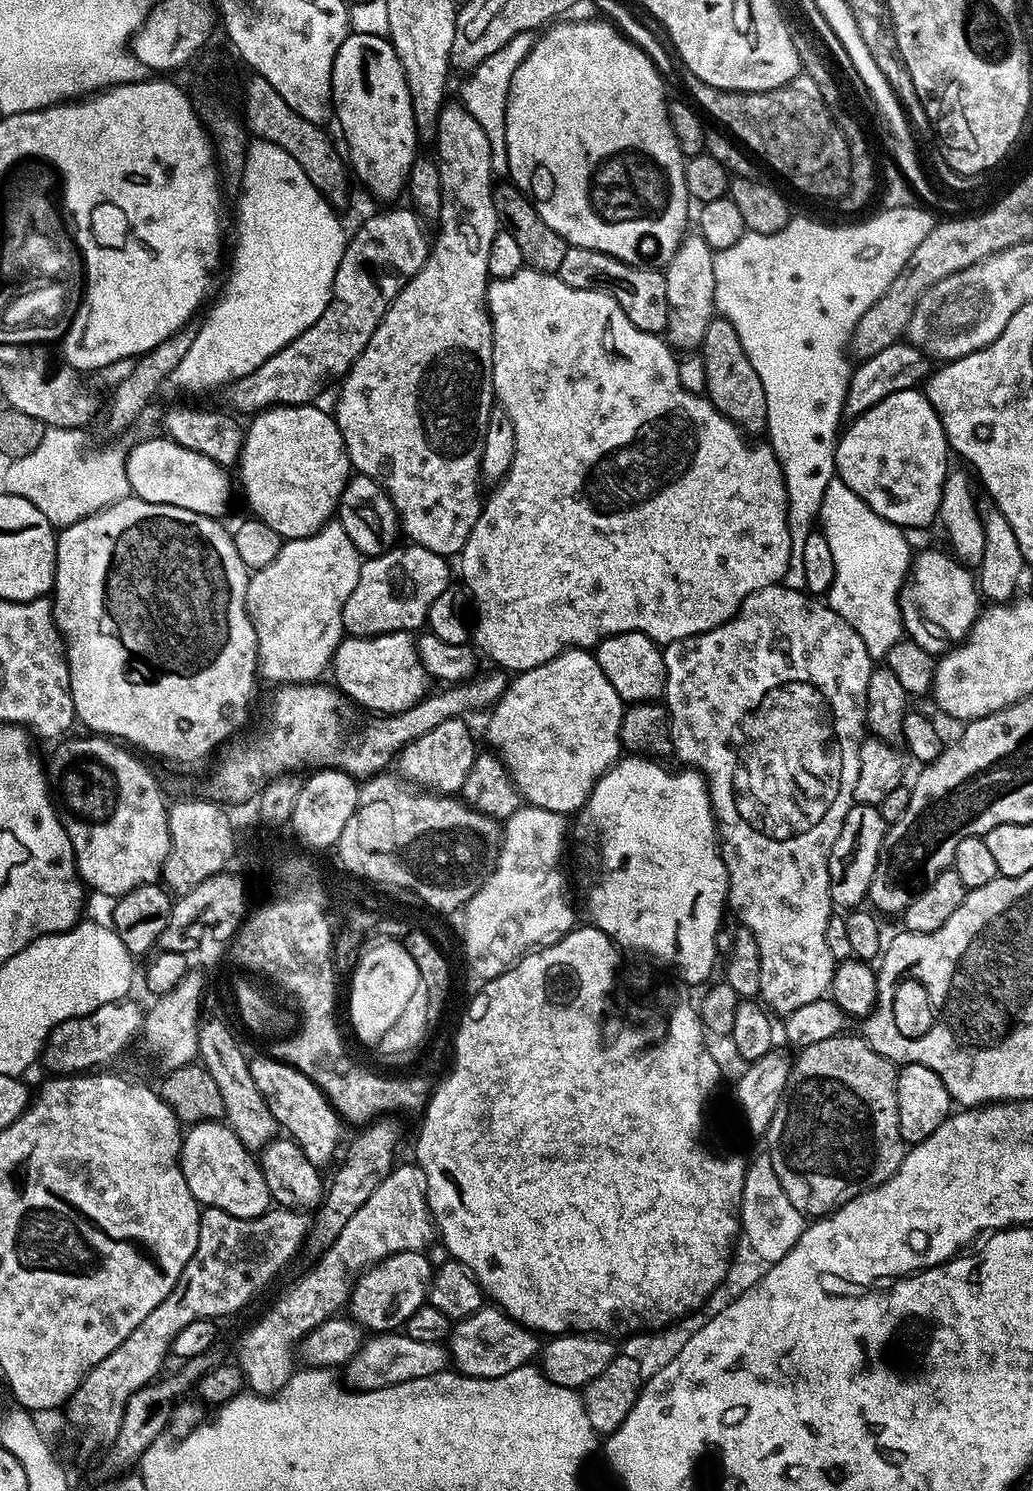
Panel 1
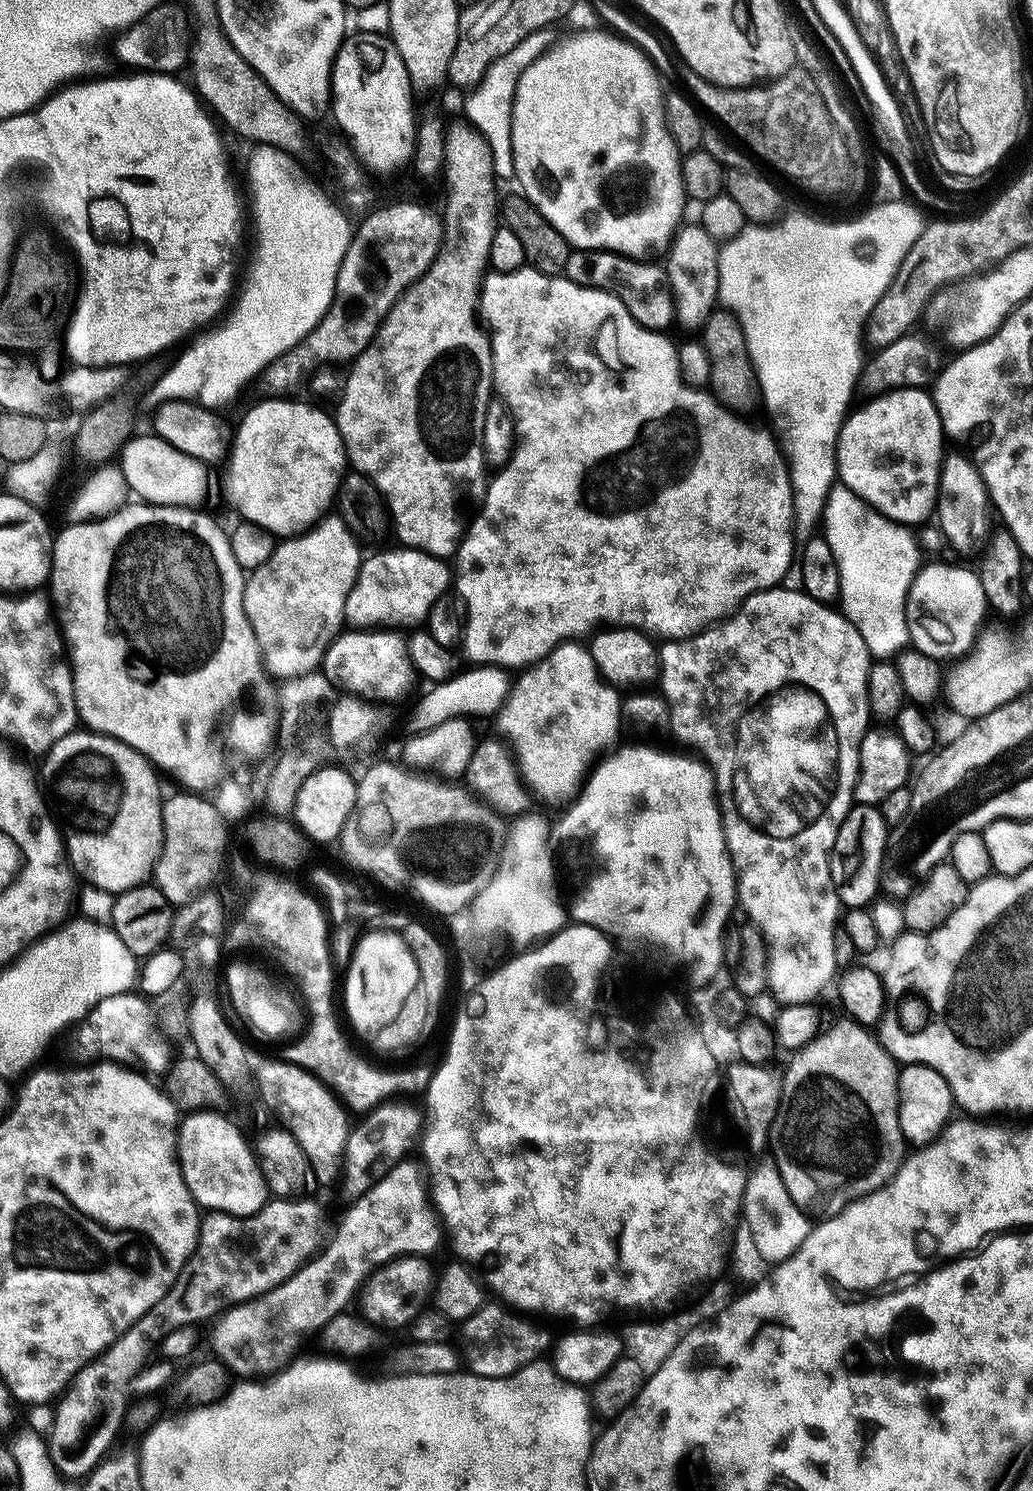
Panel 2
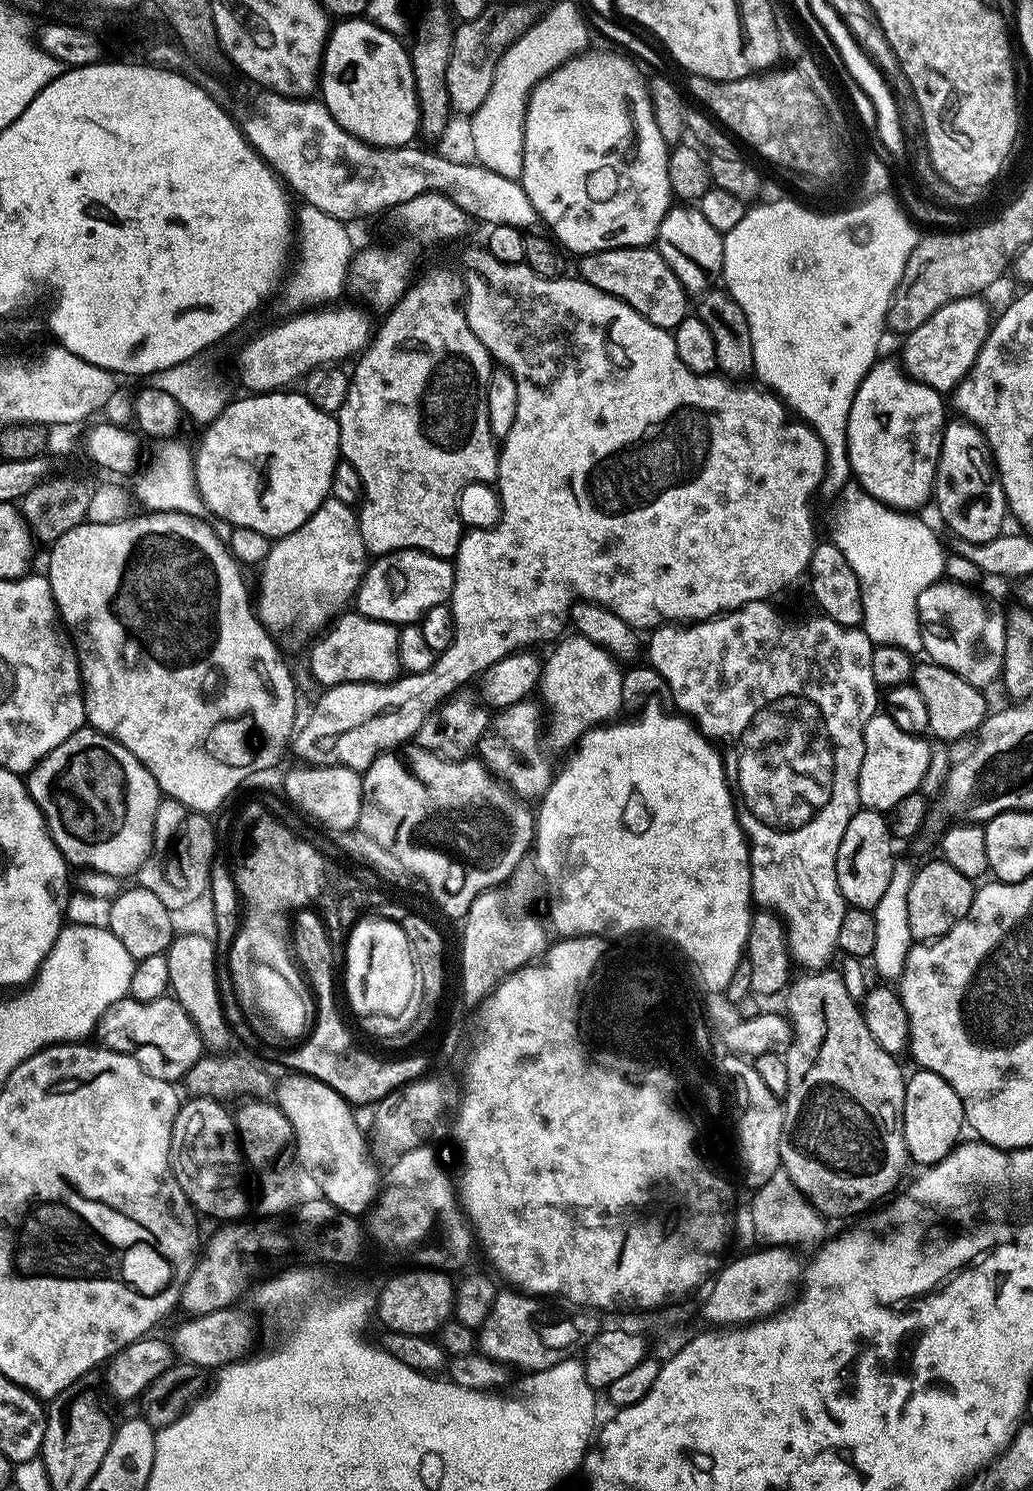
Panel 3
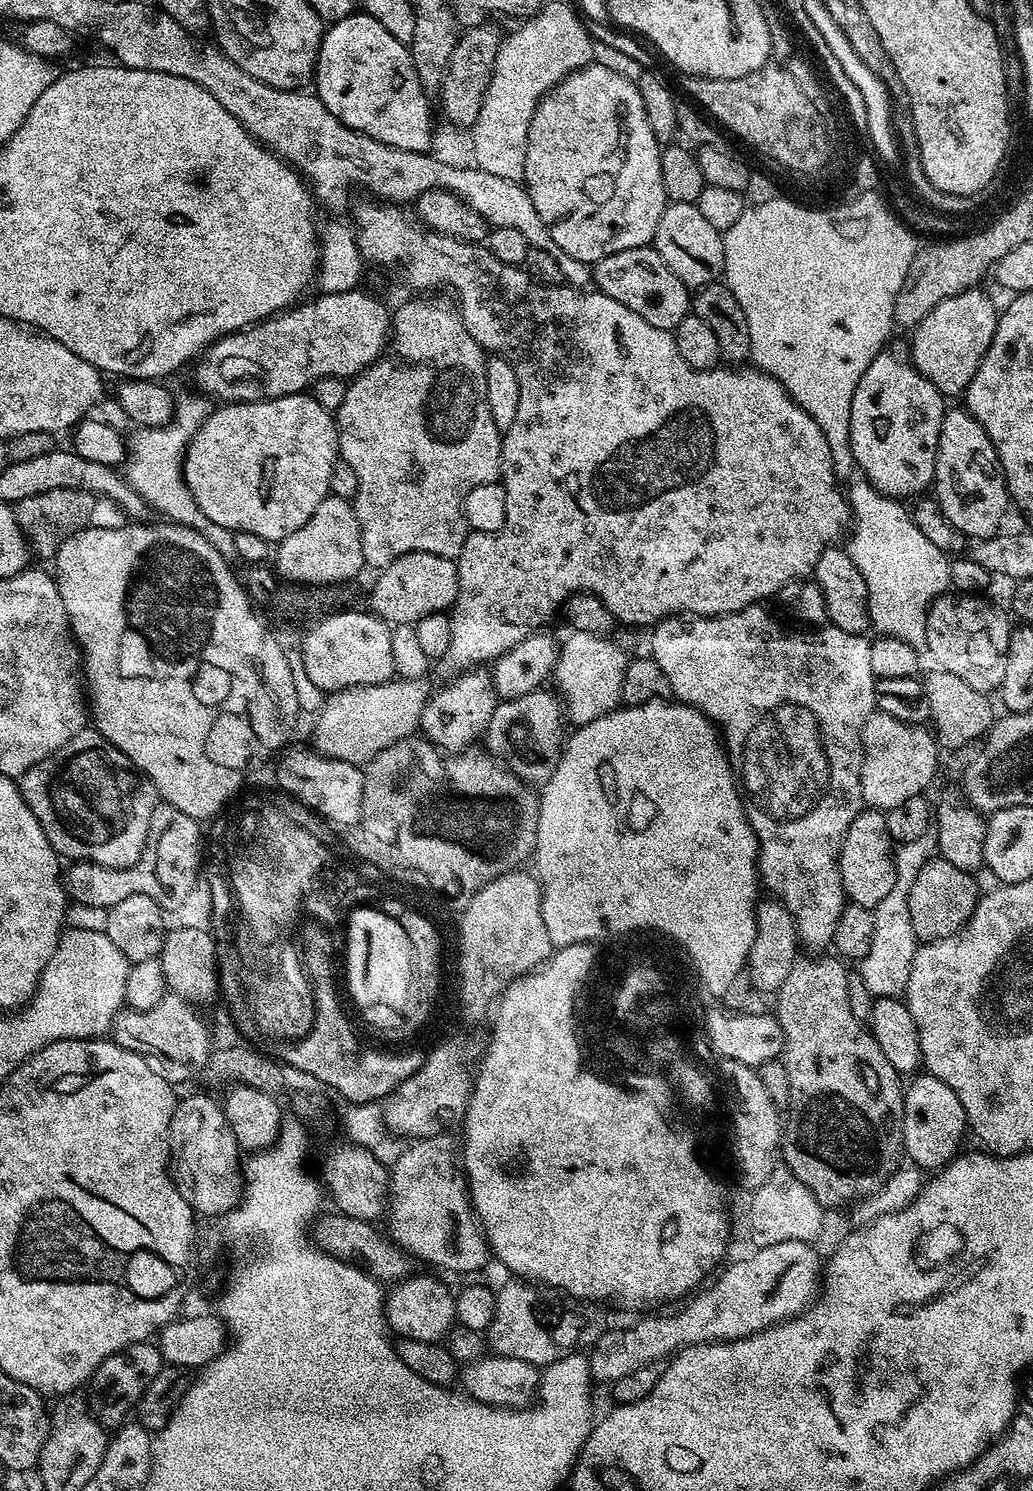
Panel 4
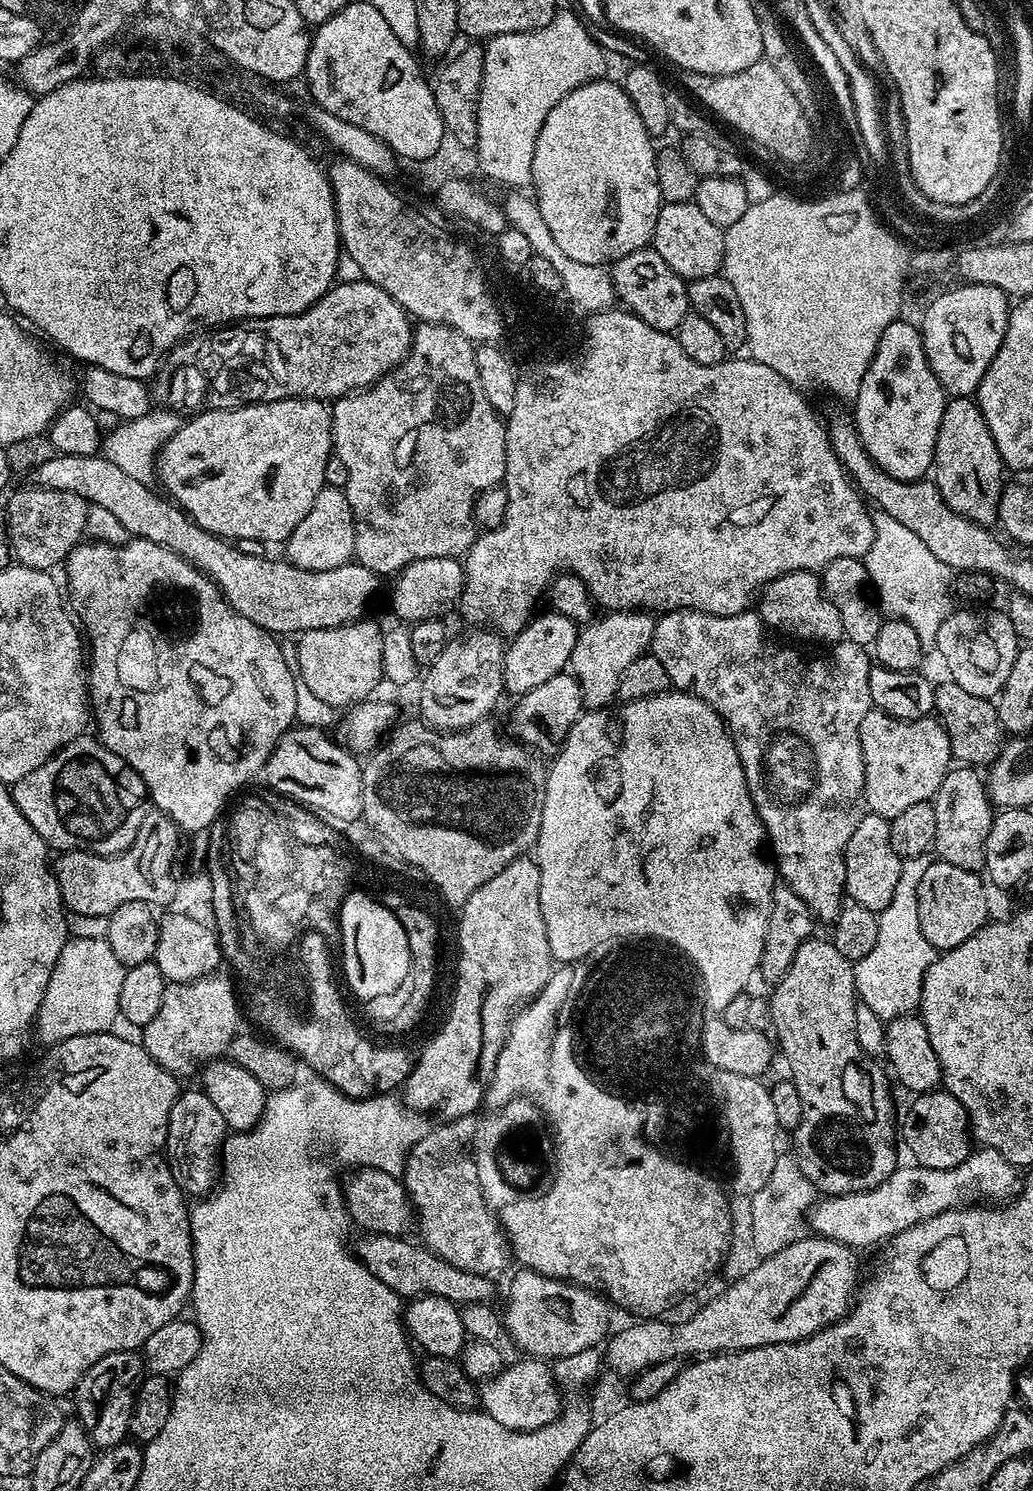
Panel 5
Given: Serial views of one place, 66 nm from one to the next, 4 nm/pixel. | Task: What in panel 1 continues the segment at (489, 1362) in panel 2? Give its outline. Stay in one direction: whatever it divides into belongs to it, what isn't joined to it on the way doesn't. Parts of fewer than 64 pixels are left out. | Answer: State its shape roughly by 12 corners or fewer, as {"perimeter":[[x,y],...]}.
{"perimeter":[[498,1306],[455,1321],[455,1371],[479,1380],[531,1365],[542,1340]]}

